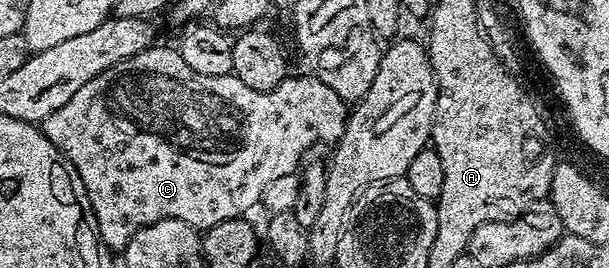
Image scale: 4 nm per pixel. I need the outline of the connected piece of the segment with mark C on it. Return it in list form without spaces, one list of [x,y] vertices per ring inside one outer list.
[[[158,43],[123,61],[116,62],[104,71],[100,71],[92,79],[88,79],[62,107],[43,118],[40,122],[40,128],[42,134],[62,152],[66,164],[70,166],[73,176],[84,194],[89,216],[92,218],[92,224],[101,244],[107,250],[115,249],[118,251],[130,240],[130,235],[134,230],[142,228],[143,225],[151,225],[164,217],[183,221],[202,231],[211,229],[216,223],[227,221],[229,217],[242,217],[245,214],[245,209],[259,204],[264,187],[268,183],[272,183],[272,179],[280,179],[280,175],[295,172],[298,157],[304,156],[317,141],[337,143],[346,130],[347,102],[343,101],[340,95],[336,95],[336,91],[332,91],[332,87],[328,87],[328,83],[320,83],[320,79],[316,79],[313,75],[305,76],[287,75],[283,77],[276,88],[269,89],[267,93],[252,91],[252,87],[240,83],[240,79],[230,73],[212,75],[211,77],[198,75],[192,71],[191,67],[188,67],[187,63],[184,63],[177,48],[165,49],[161,43]]]

